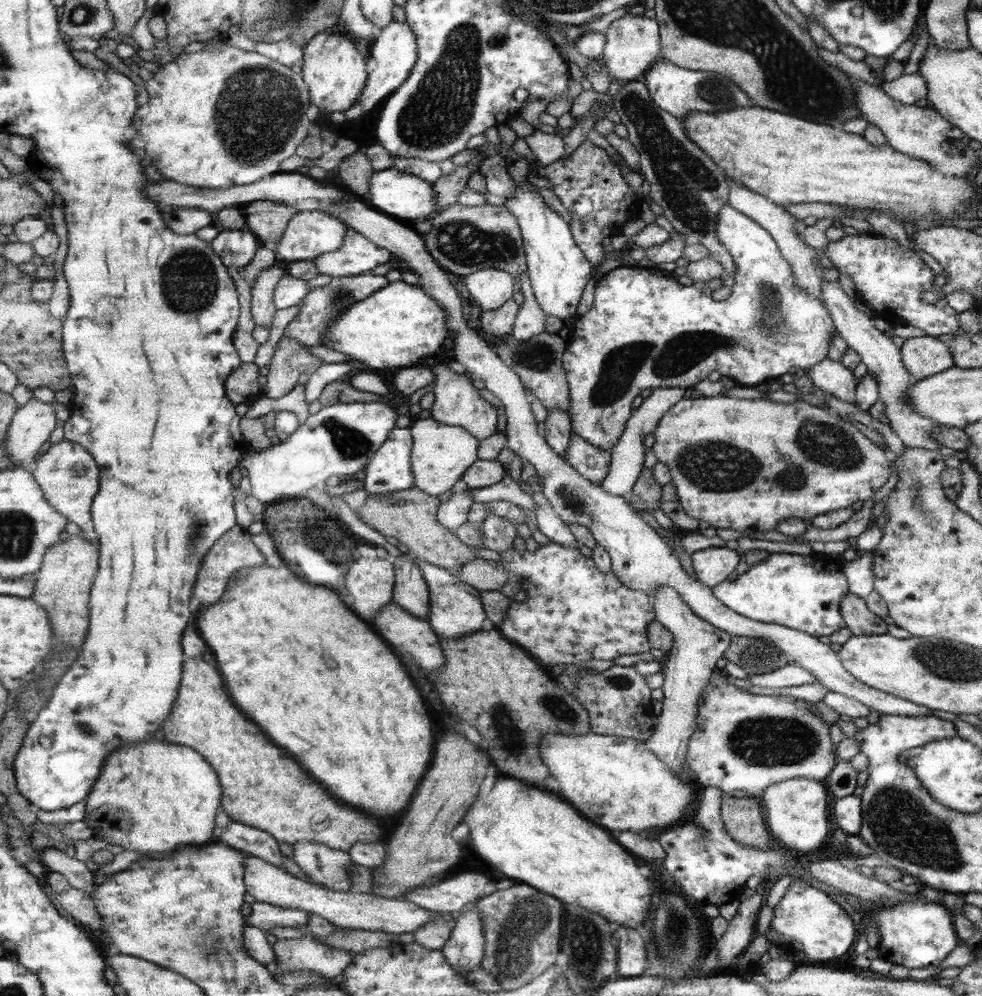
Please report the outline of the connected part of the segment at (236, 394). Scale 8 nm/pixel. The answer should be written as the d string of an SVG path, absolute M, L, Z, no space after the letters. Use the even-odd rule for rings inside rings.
M246 363L239 366L224 382L225 393L234 404L251 405L262 396L262 388L258 383L259 366Z

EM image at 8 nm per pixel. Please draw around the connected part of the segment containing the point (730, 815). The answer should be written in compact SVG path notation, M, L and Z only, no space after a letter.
M725 793L721 812L725 820L726 829L738 844L746 844L750 848L771 848L775 843L772 832L764 826L760 802L756 797L734 797Z

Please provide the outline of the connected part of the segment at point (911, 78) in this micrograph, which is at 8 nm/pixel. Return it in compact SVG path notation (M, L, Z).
M920 73L904 74L892 81L881 83L890 98L907 106L914 105L920 98L926 98L928 87Z

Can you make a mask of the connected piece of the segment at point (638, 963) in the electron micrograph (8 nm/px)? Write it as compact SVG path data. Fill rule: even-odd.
M615 926L613 929L613 937L617 941L615 943L617 949L617 972L623 978L635 978L645 975L648 967L647 962L647 944L642 940L642 936L635 928L626 928L626 926Z

